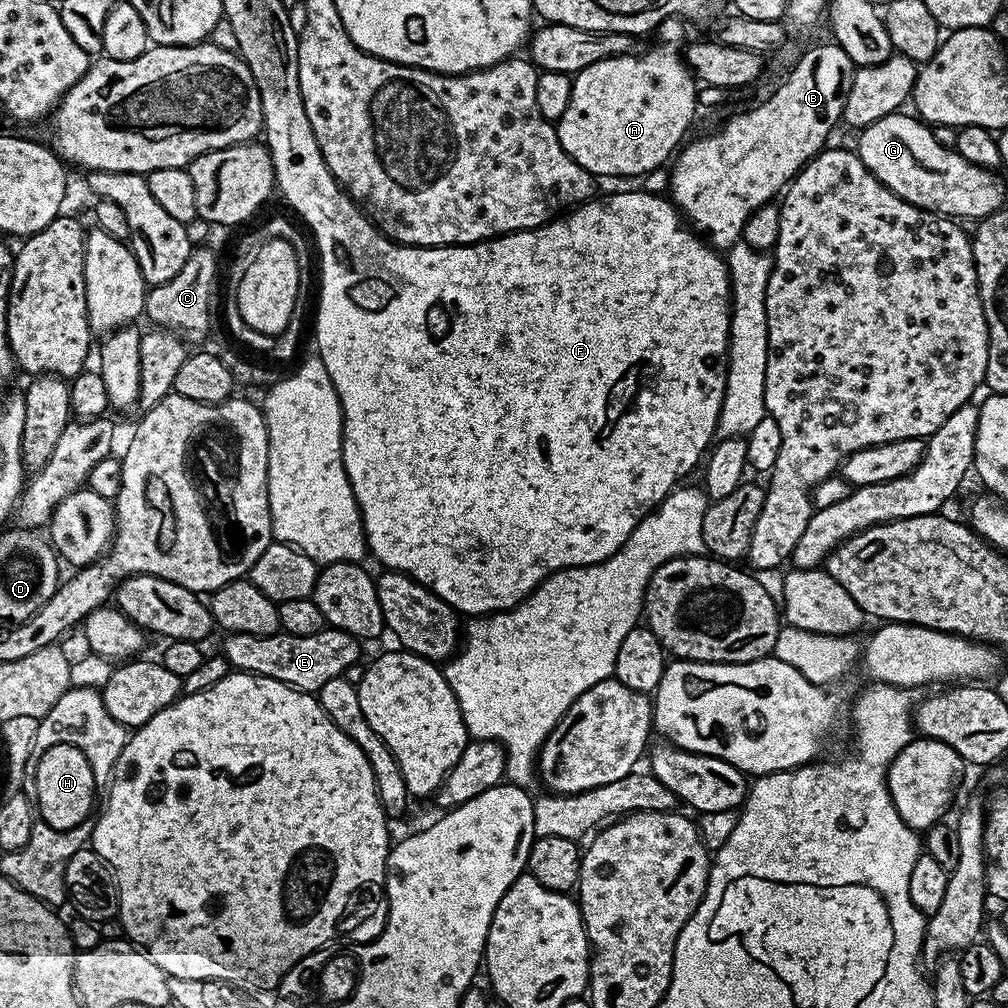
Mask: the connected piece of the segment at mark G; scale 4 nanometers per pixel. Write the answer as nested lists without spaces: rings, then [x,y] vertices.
[[[901,110],[878,118],[878,122],[859,133],[860,141],[854,145],[856,155],[880,184],[914,206],[949,218],[965,216],[979,222],[1005,207],[1004,184],[993,169],[966,162],[955,148],[942,146],[934,138],[932,128],[925,121],[906,113]]]

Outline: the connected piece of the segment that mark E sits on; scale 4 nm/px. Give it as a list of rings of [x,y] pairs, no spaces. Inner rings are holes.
[[[326,626],[318,634],[309,634],[307,638],[277,634],[274,636],[255,636],[254,634],[225,635],[222,655],[233,669],[251,672],[254,676],[274,678],[278,682],[297,688],[300,692],[319,693],[330,678],[343,676],[346,666],[361,659],[361,641],[344,632],[341,628]]]

